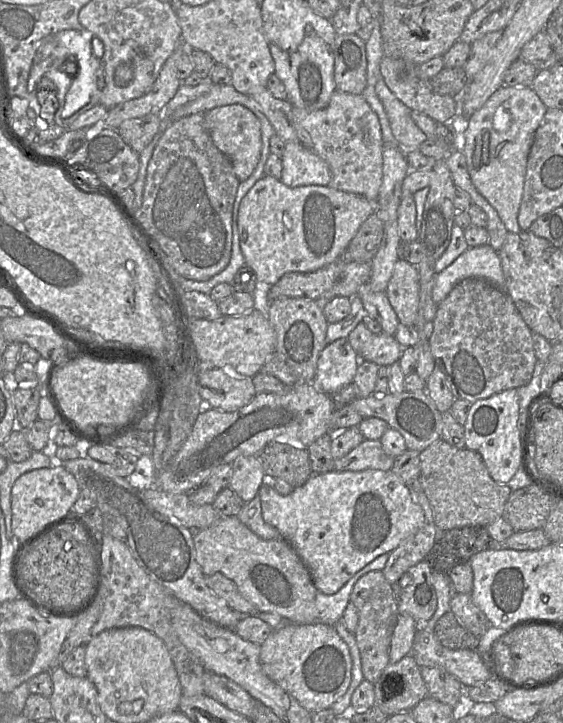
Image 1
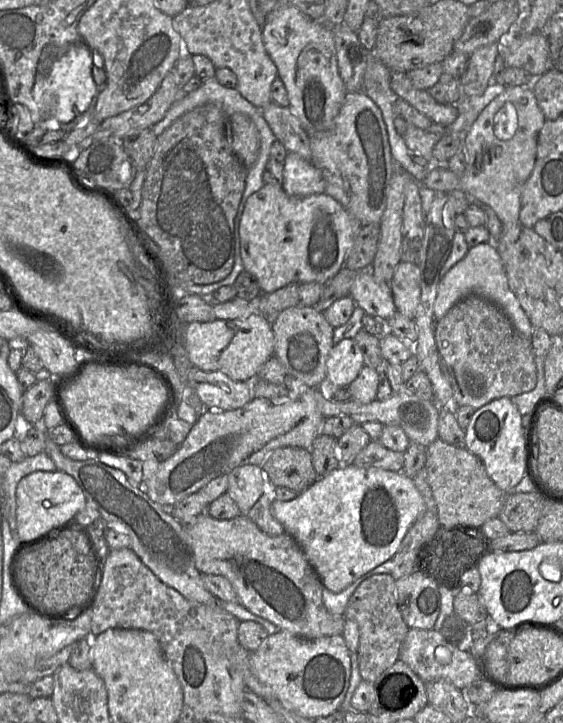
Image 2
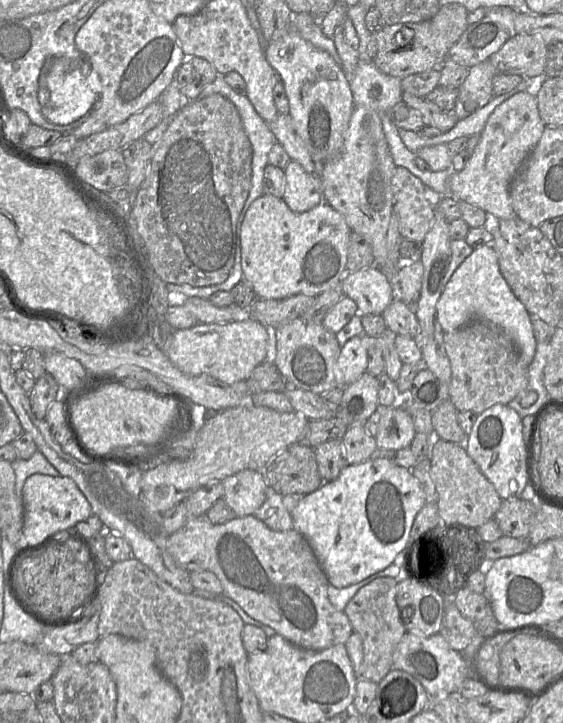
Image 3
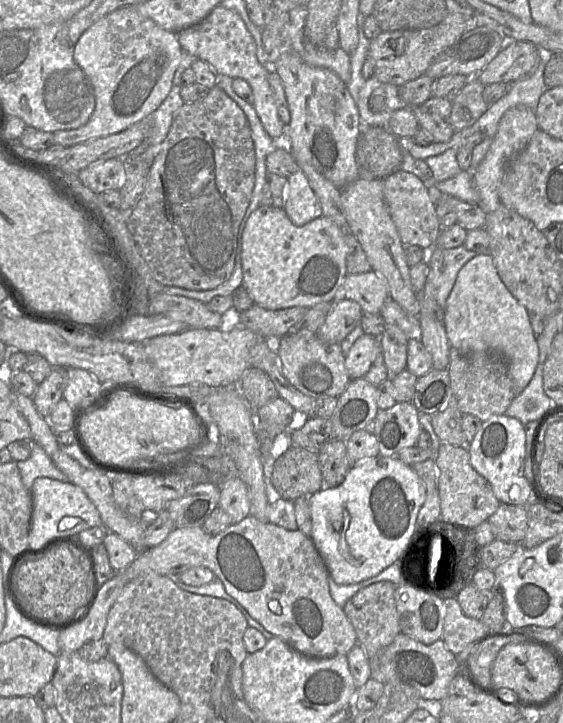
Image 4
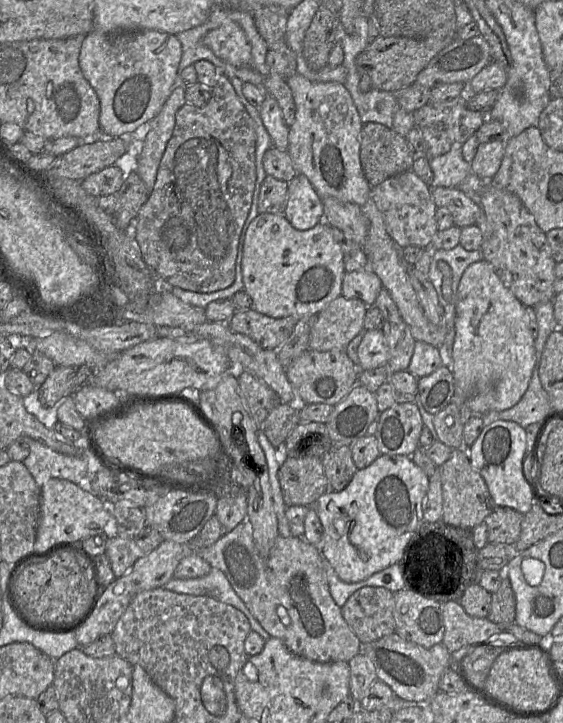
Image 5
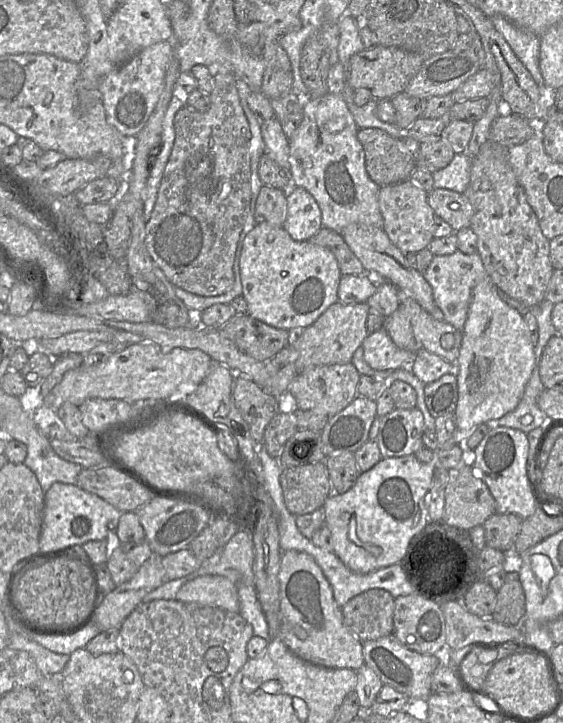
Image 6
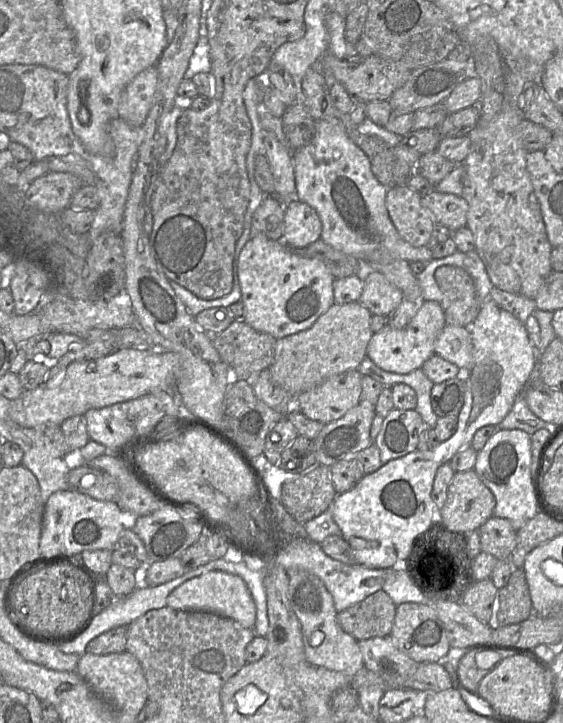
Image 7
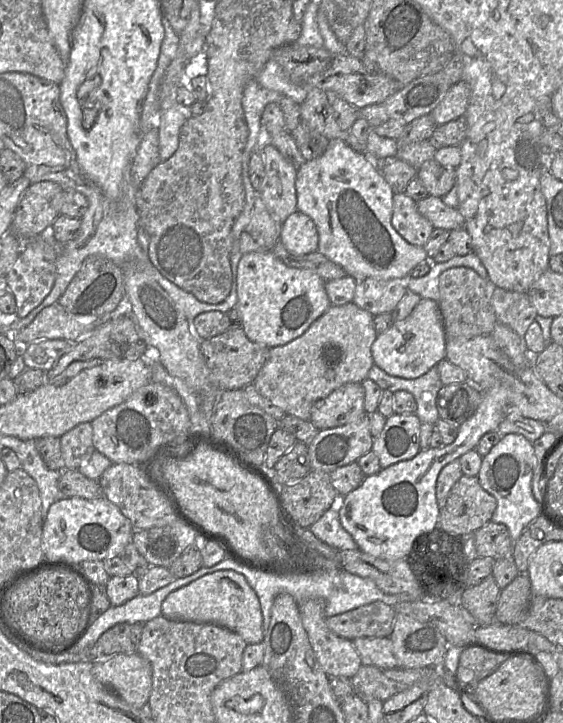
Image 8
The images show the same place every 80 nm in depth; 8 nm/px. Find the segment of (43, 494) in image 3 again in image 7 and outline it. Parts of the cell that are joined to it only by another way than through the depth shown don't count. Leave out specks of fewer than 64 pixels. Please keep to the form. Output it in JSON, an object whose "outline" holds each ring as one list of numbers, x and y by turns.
{"outline":[[72,489,54,492,44,505,40,555,54,558,65,554,80,559,80,553,84,550,112,550,116,547,120,533,124,529,133,529,136,518,112,501,99,501]]}

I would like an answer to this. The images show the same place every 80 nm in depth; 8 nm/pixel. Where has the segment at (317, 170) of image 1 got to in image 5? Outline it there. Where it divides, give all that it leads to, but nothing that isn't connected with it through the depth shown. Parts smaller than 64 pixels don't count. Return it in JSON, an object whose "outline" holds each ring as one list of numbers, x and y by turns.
{"outline":[[297,173,288,183,285,217,297,230,308,230,324,220,324,205,309,179]]}

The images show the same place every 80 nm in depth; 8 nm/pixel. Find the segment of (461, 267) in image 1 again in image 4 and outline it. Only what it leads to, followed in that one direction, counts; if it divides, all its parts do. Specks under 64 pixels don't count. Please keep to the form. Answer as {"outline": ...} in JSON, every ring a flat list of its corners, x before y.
{"outline":[[478,254,460,269,443,309,443,323,450,347,460,353,496,351,505,358,515,397,528,386,538,362,537,338,527,309,502,282,490,254]]}

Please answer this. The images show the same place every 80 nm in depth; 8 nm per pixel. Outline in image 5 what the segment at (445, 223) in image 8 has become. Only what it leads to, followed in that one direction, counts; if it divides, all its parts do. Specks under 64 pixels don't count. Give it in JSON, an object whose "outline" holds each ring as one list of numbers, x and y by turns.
{"outline":[[435,187,431,190,437,208,447,209,459,228,476,225,481,208,458,188]]}

